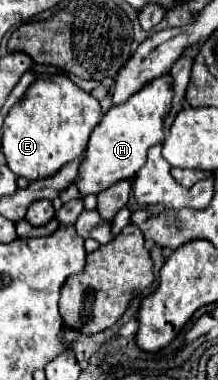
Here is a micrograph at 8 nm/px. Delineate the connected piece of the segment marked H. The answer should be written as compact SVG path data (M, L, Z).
M166 73L148 85L144 85L126 103L110 107L98 127L92 131L86 159L80 165L74 185L82 195L96 195L118 181L134 177L134 173L146 163L146 151L164 141L164 119L170 115L174 99L174 79Z

